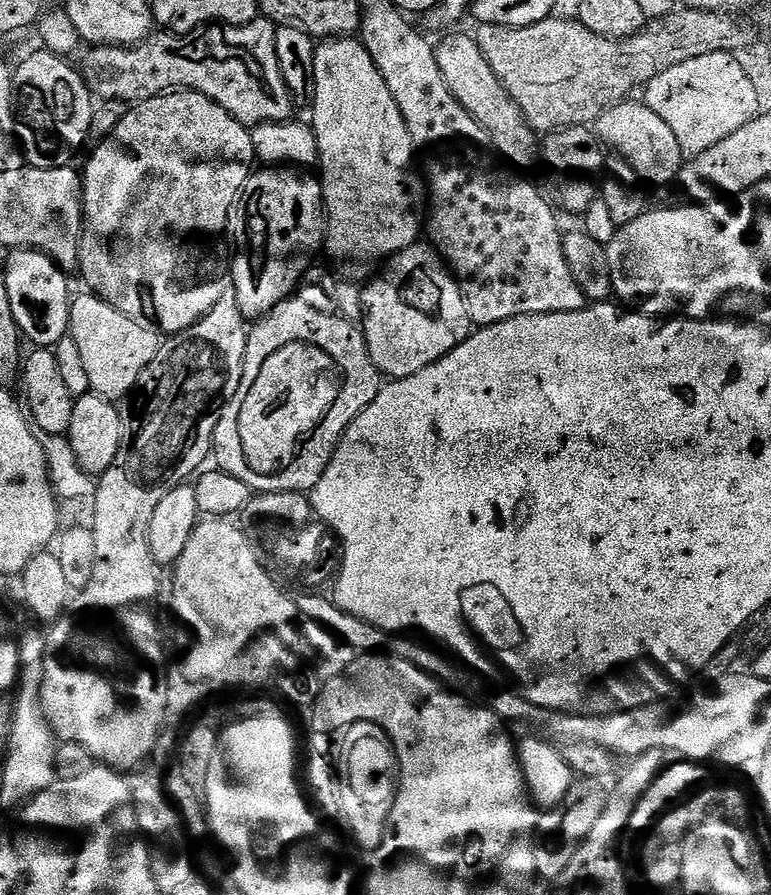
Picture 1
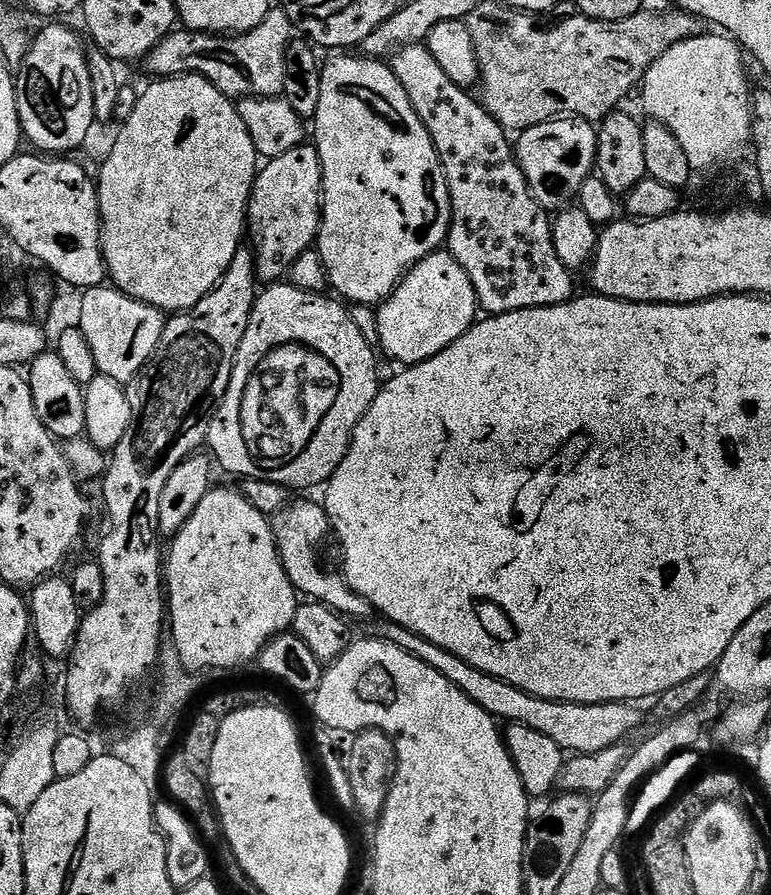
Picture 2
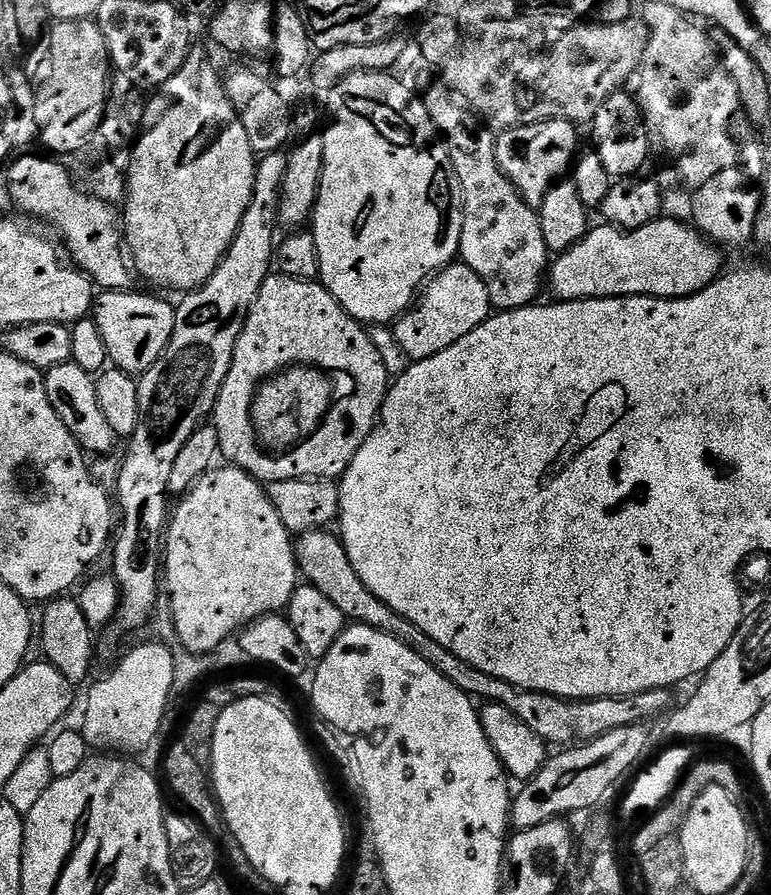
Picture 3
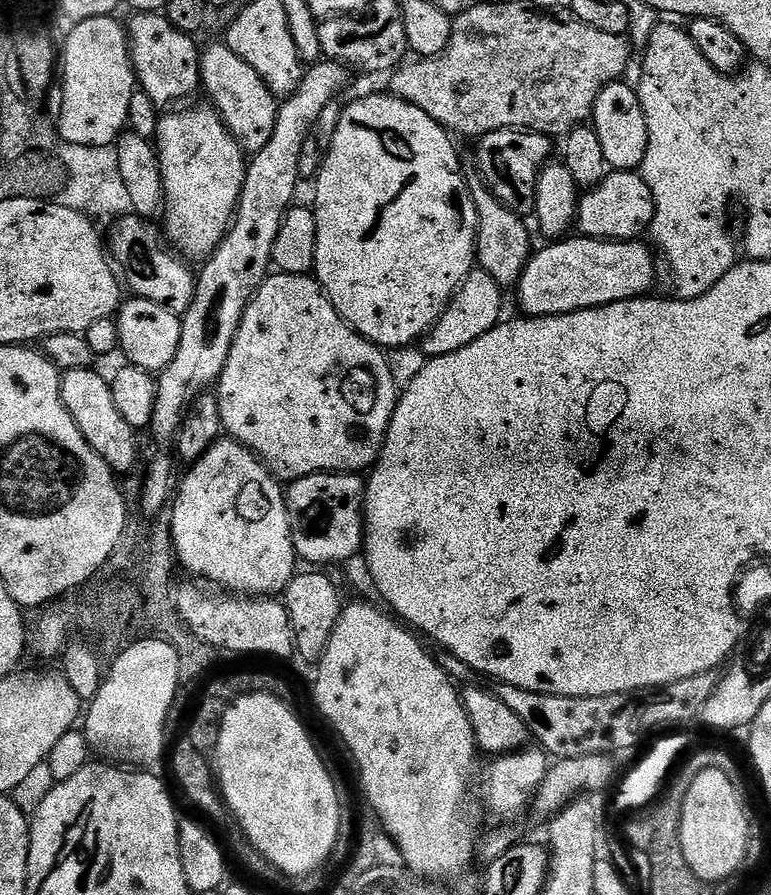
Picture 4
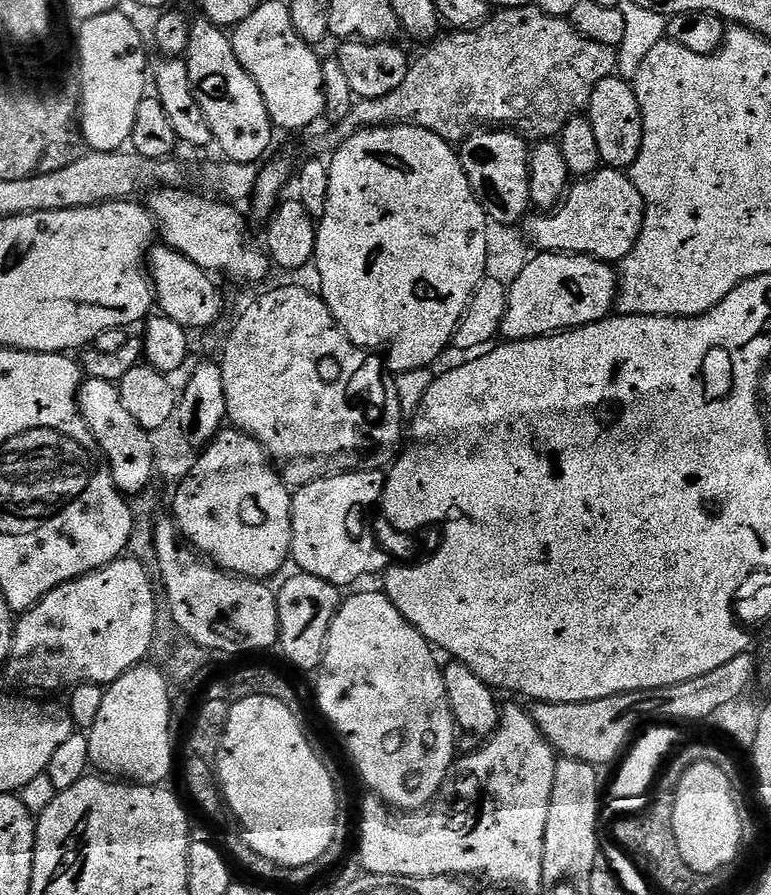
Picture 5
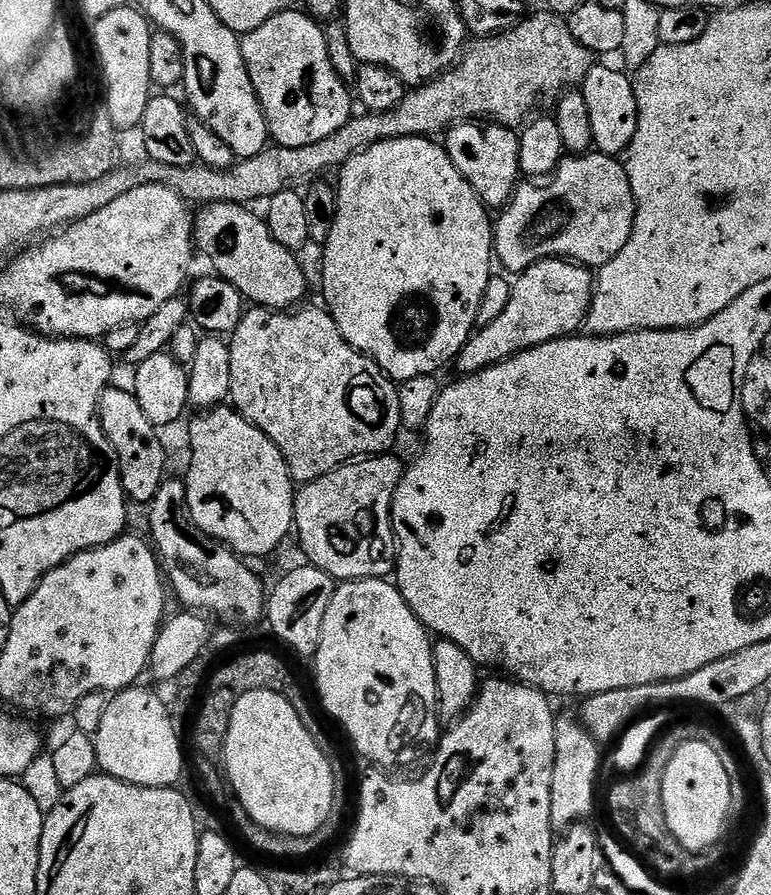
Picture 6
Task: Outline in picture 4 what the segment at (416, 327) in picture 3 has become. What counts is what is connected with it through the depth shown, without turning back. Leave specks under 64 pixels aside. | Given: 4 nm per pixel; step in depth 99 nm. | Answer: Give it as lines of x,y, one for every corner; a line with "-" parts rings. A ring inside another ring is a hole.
473,267
464,283
452,295
452,300
449,301
439,320
423,337
422,345
424,344
425,357
445,356
454,350
462,350
462,346
482,338
482,334
495,328
502,320
500,295
502,295
500,284
494,282
494,278
490,278
490,274
486,274
483,268

